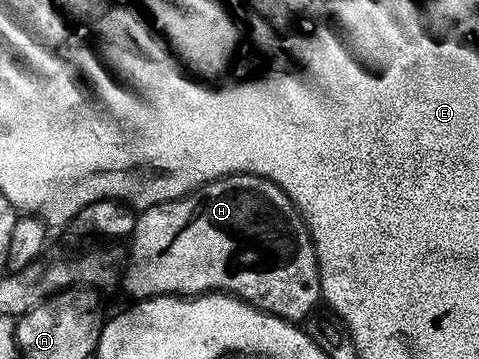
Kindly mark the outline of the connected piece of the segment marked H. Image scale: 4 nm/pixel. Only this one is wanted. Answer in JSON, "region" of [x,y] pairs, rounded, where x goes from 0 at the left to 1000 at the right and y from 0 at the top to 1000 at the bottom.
{"region":[[[518,479],[466,490],[461,501],[441,501],[372,557],[349,557],[303,579],[286,599],[271,677],[255,794],[276,825],[292,825],[299,813],[309,830],[328,822],[326,758],[334,758],[347,788],[378,791],[384,802],[418,802],[409,808],[482,819],[493,830],[537,825],[551,836],[539,847],[545,869],[580,880],[595,897],[641,894],[653,877],[651,847],[666,850],[672,836],[668,747],[660,735],[651,655],[610,554],[572,504],[551,490],[524,490]]]}

